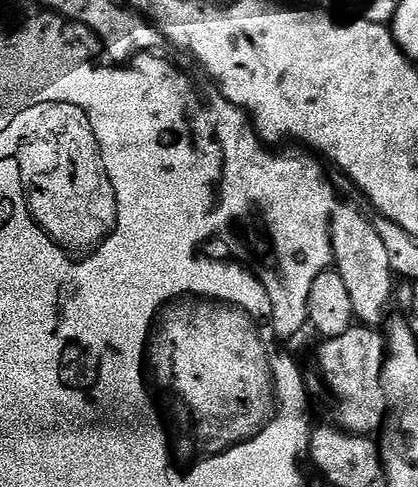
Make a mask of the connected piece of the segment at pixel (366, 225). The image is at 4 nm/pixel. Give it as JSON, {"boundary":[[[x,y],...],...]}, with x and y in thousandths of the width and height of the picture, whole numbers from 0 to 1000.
{"boundary":[[[811,417],[794,437],[794,515],[801,556],[837,600],[847,653],[878,671],[902,671],[919,661],[921,634],[935,618],[945,567],[931,544],[919,497],[895,470],[890,452],[844,421]]]}

